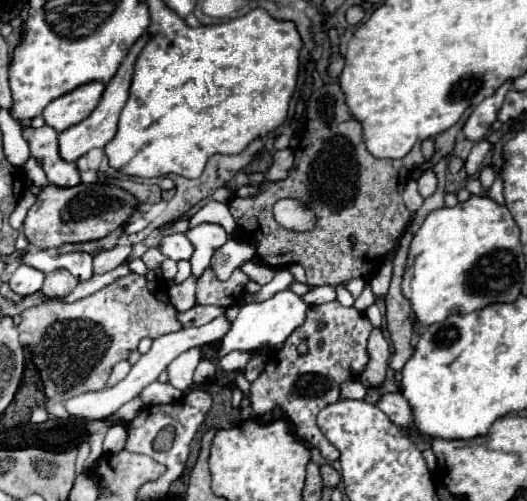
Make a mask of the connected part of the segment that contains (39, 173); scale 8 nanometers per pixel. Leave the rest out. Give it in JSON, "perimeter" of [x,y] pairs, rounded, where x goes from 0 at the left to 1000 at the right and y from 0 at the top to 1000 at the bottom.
{"perimeter":[[[57,315],[57,319],[46,327],[46,339],[49,339],[53,355],[61,355],[61,359],[65,359],[65,367],[68,367],[72,375],[83,375],[83,371],[91,371],[87,347],[83,347],[83,339],[76,335],[76,327],[72,327],[65,315]]]}

